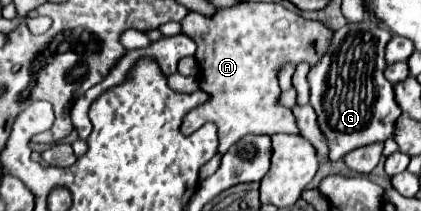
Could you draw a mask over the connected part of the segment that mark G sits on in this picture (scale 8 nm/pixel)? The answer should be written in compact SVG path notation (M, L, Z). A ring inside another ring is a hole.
M368 21L346 23L334 31L326 55L308 73L310 105L328 141L330 161L338 161L362 145L386 141L394 133L394 123L402 111L394 99L394 85L384 77L384 49L390 39L392 31Z

